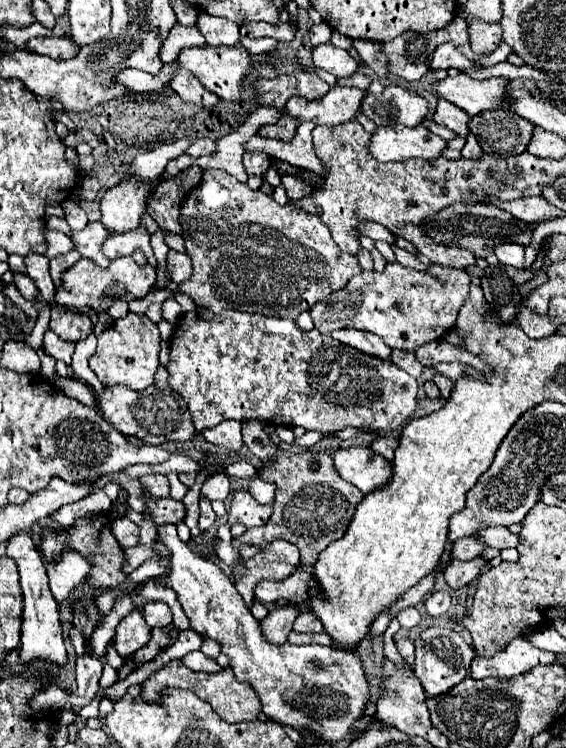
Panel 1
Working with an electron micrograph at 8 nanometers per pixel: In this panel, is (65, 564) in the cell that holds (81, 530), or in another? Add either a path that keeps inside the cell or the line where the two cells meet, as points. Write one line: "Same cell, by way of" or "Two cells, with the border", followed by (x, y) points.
Two cells, with the border (46, 562), (54, 562), (66, 547), (76, 550), (91, 561), (91, 573), (87, 576), (86, 580)

